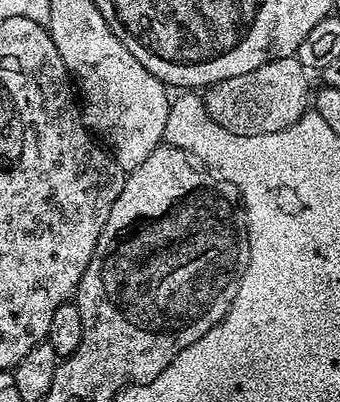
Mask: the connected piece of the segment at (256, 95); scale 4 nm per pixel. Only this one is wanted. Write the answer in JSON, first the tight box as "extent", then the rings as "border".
{"extent":[204,57,312,136],"border":[[[297,57],[260,64],[260,68],[244,72],[244,76],[228,76],[228,80],[220,80],[205,87],[204,101],[208,116],[212,116],[220,128],[236,132],[236,136],[264,136],[268,132],[284,132],[284,128],[296,124],[296,120],[307,113],[312,90],[310,94],[310,82],[306,78],[309,78],[308,72]]]}

